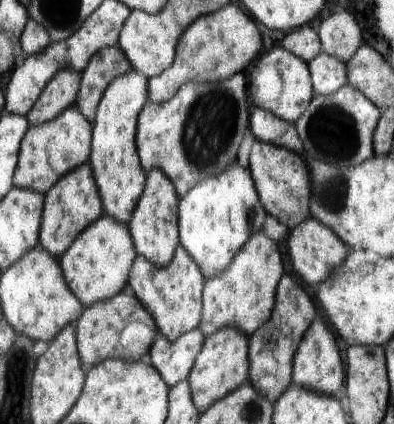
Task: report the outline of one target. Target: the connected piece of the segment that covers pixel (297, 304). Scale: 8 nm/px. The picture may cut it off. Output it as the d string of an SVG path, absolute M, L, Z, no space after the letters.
M283 273L277 285L272 315L268 322L249 338L248 347L250 362L248 382L272 404L275 404L292 384L292 362L295 351L315 316L317 312L311 298L295 282L293 276Z

